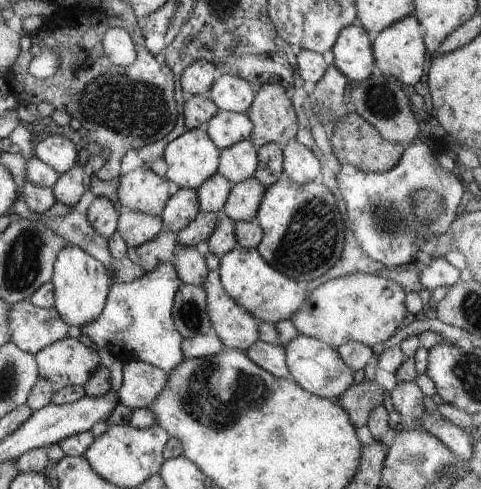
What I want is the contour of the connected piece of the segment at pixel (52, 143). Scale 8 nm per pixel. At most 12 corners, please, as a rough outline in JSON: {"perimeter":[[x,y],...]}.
{"perimeter":[[63,135],[34,142],[34,156],[60,175],[78,164],[79,145]]}

